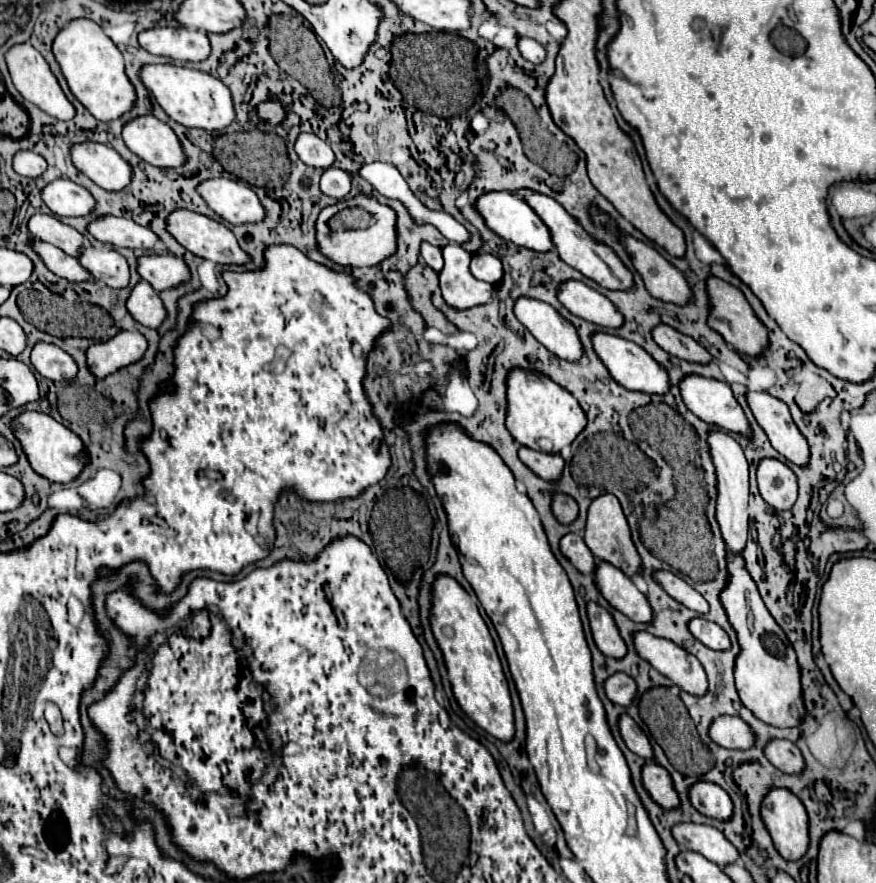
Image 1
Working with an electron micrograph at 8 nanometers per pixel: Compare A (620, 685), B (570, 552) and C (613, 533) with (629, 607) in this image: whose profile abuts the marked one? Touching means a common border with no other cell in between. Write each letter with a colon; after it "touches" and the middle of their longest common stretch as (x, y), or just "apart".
A: apart
B: touches (594, 567)
C: touches (614, 566)

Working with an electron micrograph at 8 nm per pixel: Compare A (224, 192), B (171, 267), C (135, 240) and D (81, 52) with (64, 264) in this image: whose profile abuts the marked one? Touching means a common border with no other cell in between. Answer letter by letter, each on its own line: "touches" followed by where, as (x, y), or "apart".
A: apart
B: apart
C: apart
D: apart

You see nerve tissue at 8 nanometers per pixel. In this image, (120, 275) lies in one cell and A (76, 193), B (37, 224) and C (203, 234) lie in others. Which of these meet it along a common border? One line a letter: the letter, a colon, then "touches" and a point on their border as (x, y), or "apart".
A: apart
B: touches (80, 249)
C: apart

